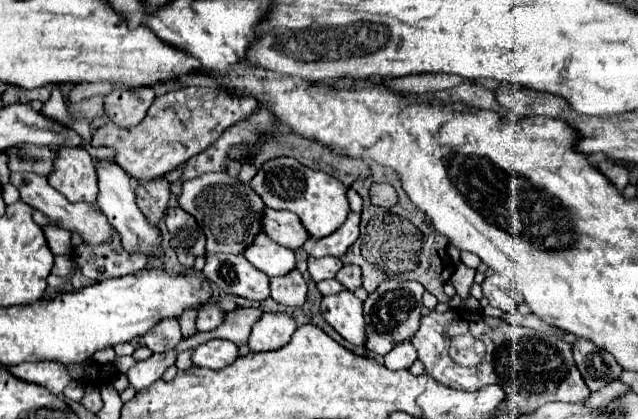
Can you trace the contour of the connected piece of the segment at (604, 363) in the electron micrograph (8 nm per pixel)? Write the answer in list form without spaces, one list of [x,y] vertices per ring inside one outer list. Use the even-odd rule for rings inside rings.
[[[576,339],[572,345],[572,355],[590,391],[598,391],[622,373],[622,367],[616,363],[616,359],[610,353],[604,353],[604,349],[592,345],[588,339]]]

